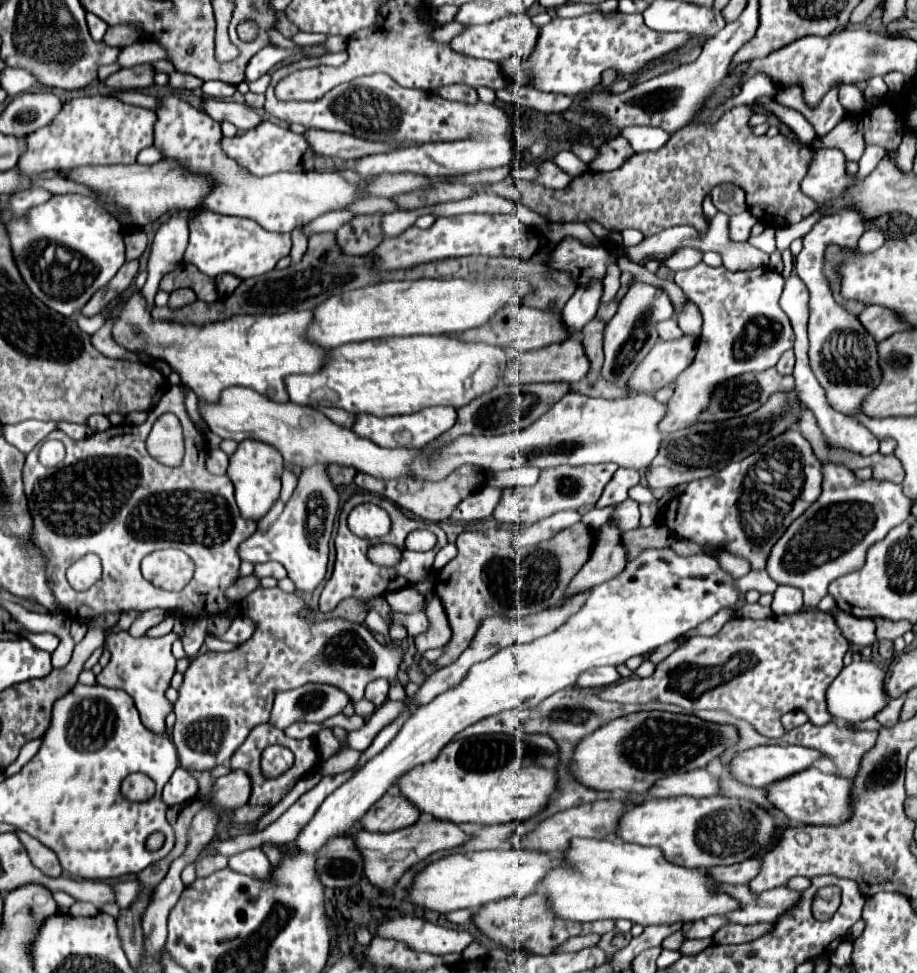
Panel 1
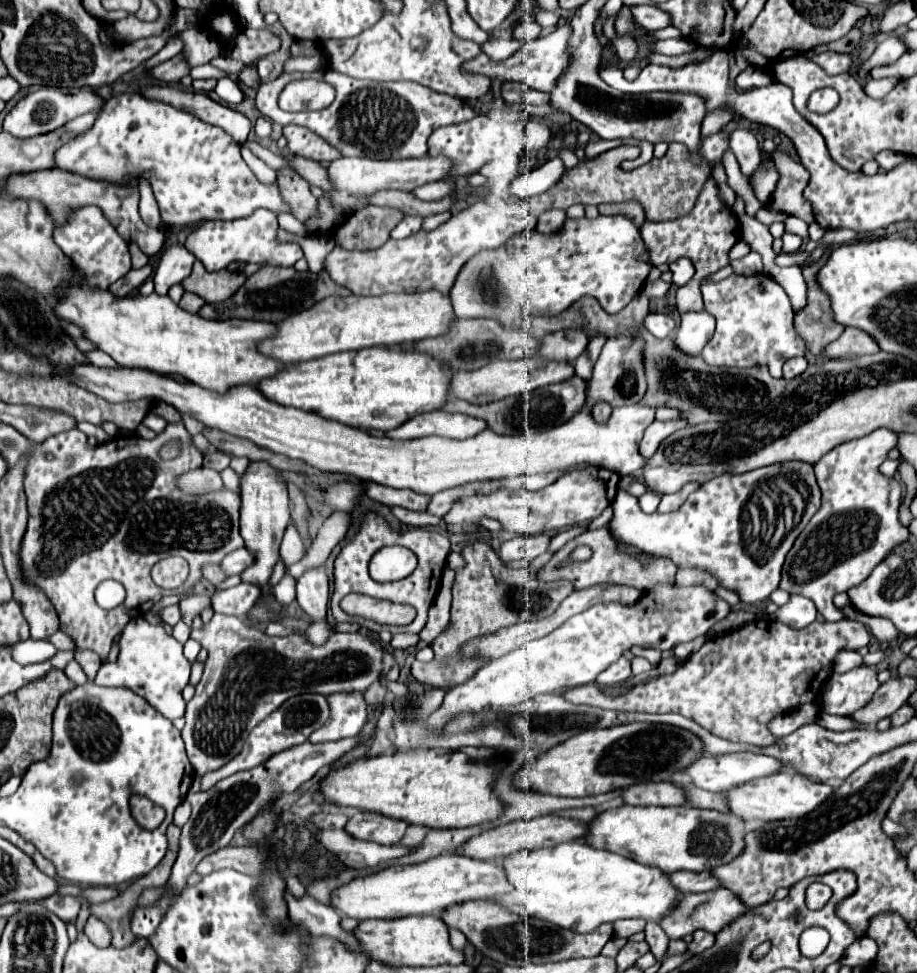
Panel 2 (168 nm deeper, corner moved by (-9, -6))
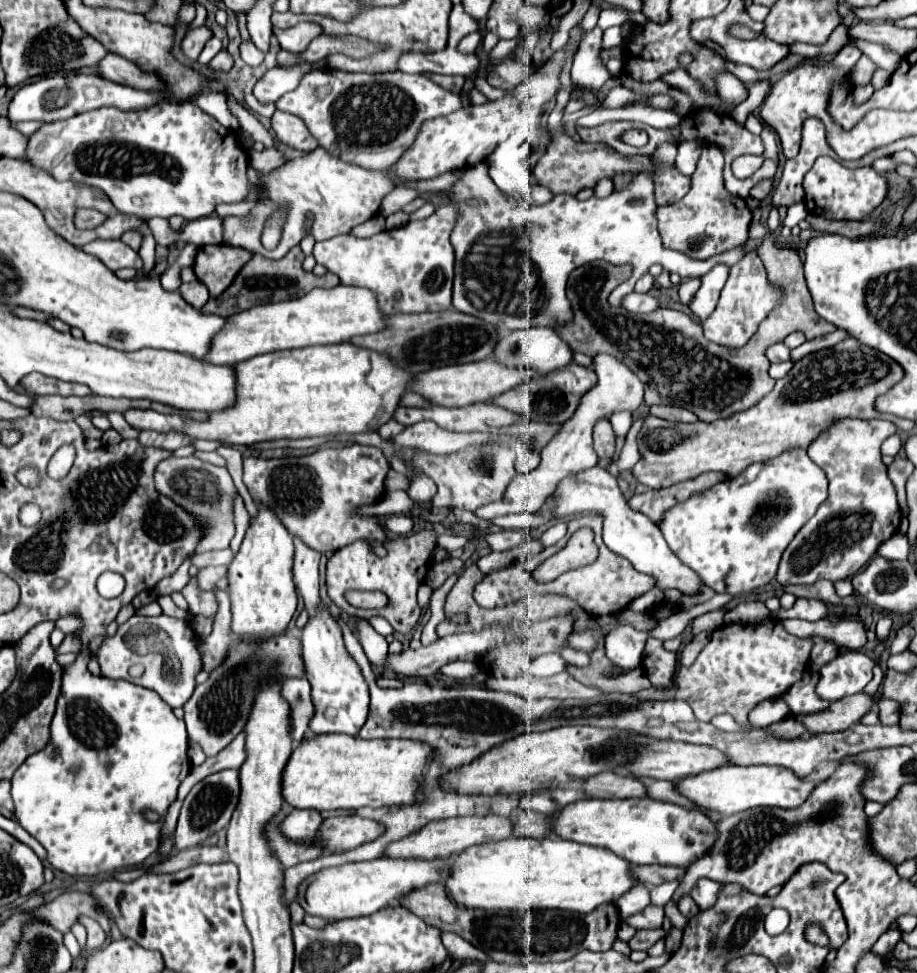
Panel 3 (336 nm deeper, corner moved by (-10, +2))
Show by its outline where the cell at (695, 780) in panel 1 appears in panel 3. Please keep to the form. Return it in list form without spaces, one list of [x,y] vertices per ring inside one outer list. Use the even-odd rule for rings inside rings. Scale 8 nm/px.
[[[604,771],[600,775],[594,775],[592,779],[584,779],[582,793],[594,799],[646,797],[646,789],[636,777],[624,777],[612,771]]]

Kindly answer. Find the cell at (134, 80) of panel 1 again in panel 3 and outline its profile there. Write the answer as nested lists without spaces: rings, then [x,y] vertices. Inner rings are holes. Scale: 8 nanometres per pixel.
[[[202,25],[202,27],[196,27],[196,29],[190,29],[182,41],[182,51],[190,57],[190,59],[198,59],[198,55],[202,53],[206,41],[212,37],[212,31]]]

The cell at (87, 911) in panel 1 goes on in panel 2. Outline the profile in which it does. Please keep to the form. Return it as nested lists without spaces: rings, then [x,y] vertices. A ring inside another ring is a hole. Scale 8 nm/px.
[[[89,917],[87,923],[85,923],[83,933],[85,933],[97,947],[107,947],[107,945],[111,945],[111,931],[109,931],[109,927],[107,927],[101,919]]]

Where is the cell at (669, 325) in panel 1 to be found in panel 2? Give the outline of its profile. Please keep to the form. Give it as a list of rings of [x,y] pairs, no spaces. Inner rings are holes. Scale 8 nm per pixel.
[[[649,313],[645,317],[645,329],[657,339],[667,339],[677,329],[677,325],[667,313]]]

